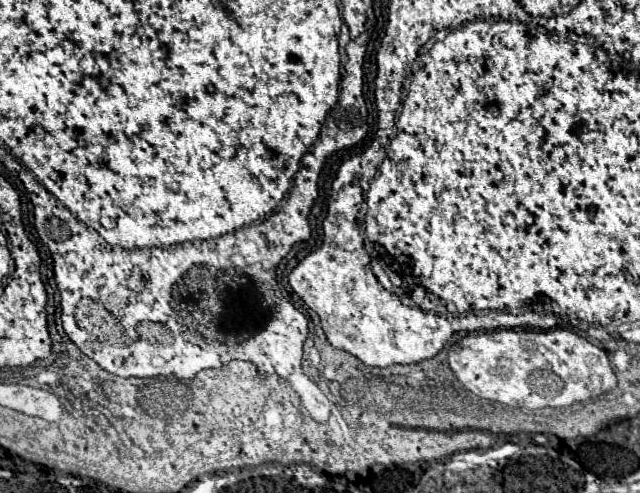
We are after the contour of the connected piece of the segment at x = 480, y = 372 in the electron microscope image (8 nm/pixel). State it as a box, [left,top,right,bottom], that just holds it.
[449,328,617,408]

